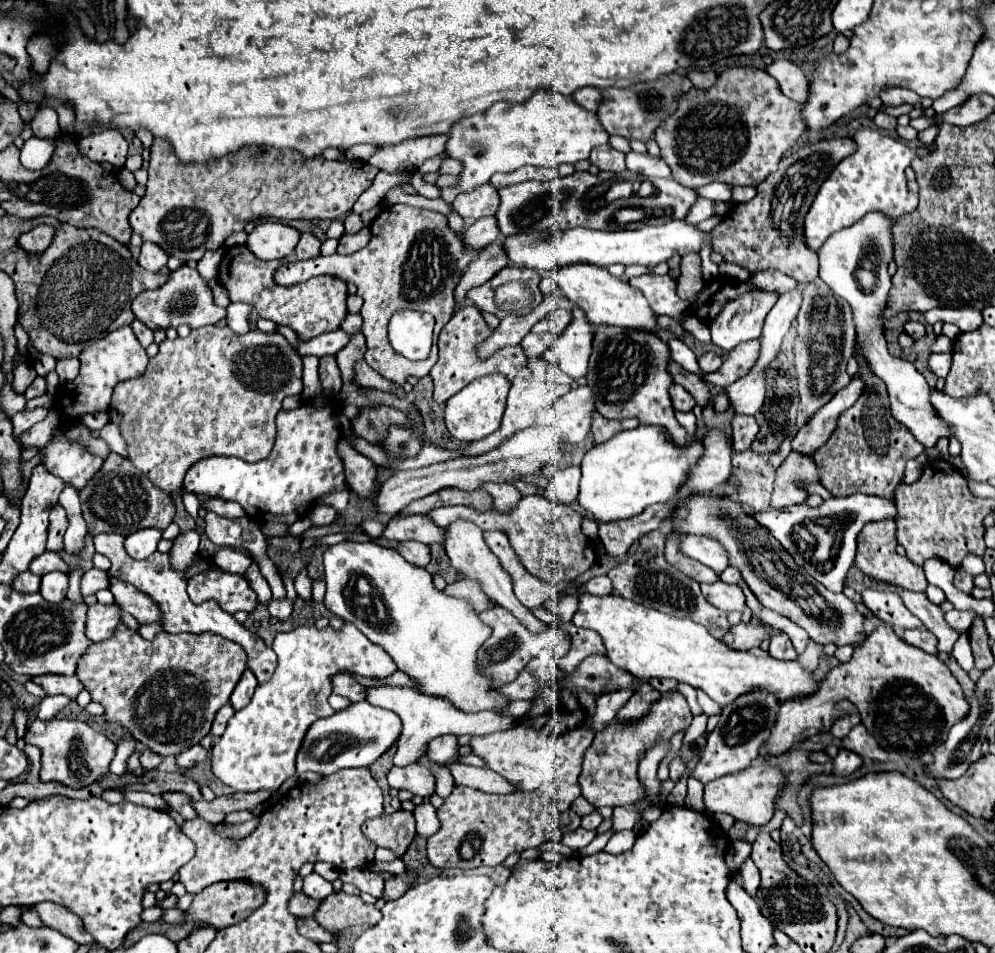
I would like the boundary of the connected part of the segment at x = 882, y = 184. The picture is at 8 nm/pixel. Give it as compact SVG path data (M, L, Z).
M861 129L853 135L853 139L857 143L857 151L843 159L839 167L835 167L829 179L821 185L805 217L805 239L807 245L815 251L831 233L857 223L869 211L881 211L895 221L917 207L917 195L909 193L907 189L905 169L913 159L925 157L929 153L929 145L907 147L905 143L881 135L875 129Z

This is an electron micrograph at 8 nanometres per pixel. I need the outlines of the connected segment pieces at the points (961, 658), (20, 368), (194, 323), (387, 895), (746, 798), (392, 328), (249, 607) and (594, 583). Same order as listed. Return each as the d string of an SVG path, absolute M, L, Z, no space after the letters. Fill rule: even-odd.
M961 635L951 651L951 655L959 661L959 665L965 669L965 671L971 671L975 667L975 661L973 661L973 653L971 653L971 645L969 645L969 639L965 639L965 635Z
M19 363L17 367L15 367L15 379L13 379L13 389L17 391L17 393L25 393L25 389L31 385L31 381L37 377L37 373L35 373L35 369L31 369L31 365L29 363Z
M181 265L177 271L171 271L167 283L161 285L159 289L139 293L135 297L131 309L133 309L135 317L151 329L179 327L181 323L187 323L191 329L197 329L197 327L213 325L213 323L217 323L219 319L225 317L225 309L217 307L213 303L213 293L211 293L207 281L201 279L201 275L187 265Z
M409 871L409 873L403 873L403 875L399 875L399 877L393 877L391 881L385 881L385 891L383 891L383 899L385 901L391 901L391 899L399 899L405 891L407 891L407 887L409 887L409 883L413 881L413 873Z
M759 756L751 766L739 773L723 775L705 785L705 809L711 813L727 813L737 821L745 821L751 825L765 825L773 815L773 799L777 789L783 785L783 775L779 769L767 765Z
M397 311L388 326L391 346L405 358L417 361L427 357L431 351L435 319L421 311Z
M209 569L205 573L193 575L189 579L187 593L193 603L203 603L213 599L227 613L237 613L237 611L251 613L257 605L257 595L249 587L249 581L241 575L231 575L221 569Z
M607 575L593 577L579 589L579 593L591 593L591 595L609 595L611 591L613 591L613 585Z

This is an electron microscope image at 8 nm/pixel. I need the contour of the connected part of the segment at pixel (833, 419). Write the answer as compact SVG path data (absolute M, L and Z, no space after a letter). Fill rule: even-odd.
M855 377L847 387L843 387L825 407L821 407L805 427L793 439L793 449L801 453L815 453L833 433L839 415L849 409L857 397L863 393L863 379Z

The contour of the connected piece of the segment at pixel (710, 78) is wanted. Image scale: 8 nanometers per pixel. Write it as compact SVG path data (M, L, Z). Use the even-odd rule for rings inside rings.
M689 71L687 77L691 79L691 83L699 89L705 89L705 87L711 87L717 79L717 75L713 71Z

